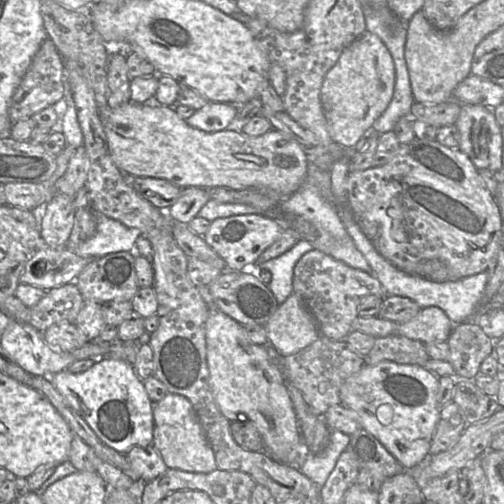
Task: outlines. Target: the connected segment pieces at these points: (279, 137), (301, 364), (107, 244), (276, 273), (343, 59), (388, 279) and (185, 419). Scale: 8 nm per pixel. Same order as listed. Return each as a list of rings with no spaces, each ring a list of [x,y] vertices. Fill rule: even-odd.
[[[156,99],[144,103],[130,101],[117,108],[99,109],[107,135],[112,159],[122,173],[138,177],[164,179],[185,189],[187,187],[225,187],[234,190],[256,189],[289,197],[305,180],[308,158],[305,149],[292,137],[277,130],[271,130],[259,137],[223,130],[214,133],[191,127],[173,107],[160,104]]]
[[[319,335],[306,348],[283,358],[283,375],[286,382],[301,392],[311,412],[316,416],[323,416],[328,408],[341,403],[339,393],[343,382],[357,373],[363,365],[363,358],[349,348],[345,339],[332,341]]]
[[[95,213],[96,231],[94,235],[81,241],[73,248],[73,253],[87,259],[96,259],[116,252],[134,250],[135,242],[142,232],[129,228],[121,222]]]
[[[300,240],[282,255],[255,265],[250,270],[255,272],[265,269],[272,274],[272,279],[267,286],[280,305],[293,293],[293,270],[296,263],[305,253],[313,250],[313,248],[310,242]]]
[[[366,30],[343,51],[322,84],[321,104],[331,139],[352,150],[387,109],[393,97],[395,80],[395,65],[390,51],[378,36]]]
[[[341,211],[342,222],[352,238],[356,248],[363,254],[371,267],[371,274],[382,284],[388,295],[407,297],[416,302],[421,308],[436,306],[442,309],[454,324],[472,320],[481,312],[484,305],[484,293],[488,281],[487,271],[483,271],[456,281],[438,282],[415,274],[408,274],[396,268],[376,250],[373,242],[363,233],[352,213],[346,211],[346,220]]]
[[[167,393],[162,400],[154,403],[153,419],[152,446],[168,468],[196,473],[209,473],[217,468],[213,449],[191,402],[186,397]]]

